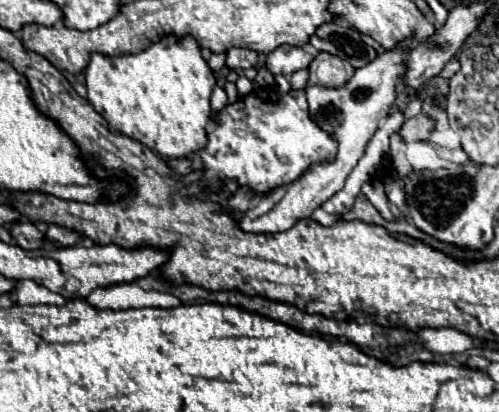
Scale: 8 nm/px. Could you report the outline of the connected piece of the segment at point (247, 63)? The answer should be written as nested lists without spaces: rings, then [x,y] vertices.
[[[230,48],[226,54],[226,66],[230,70],[246,70],[258,64],[258,54],[248,48]]]

